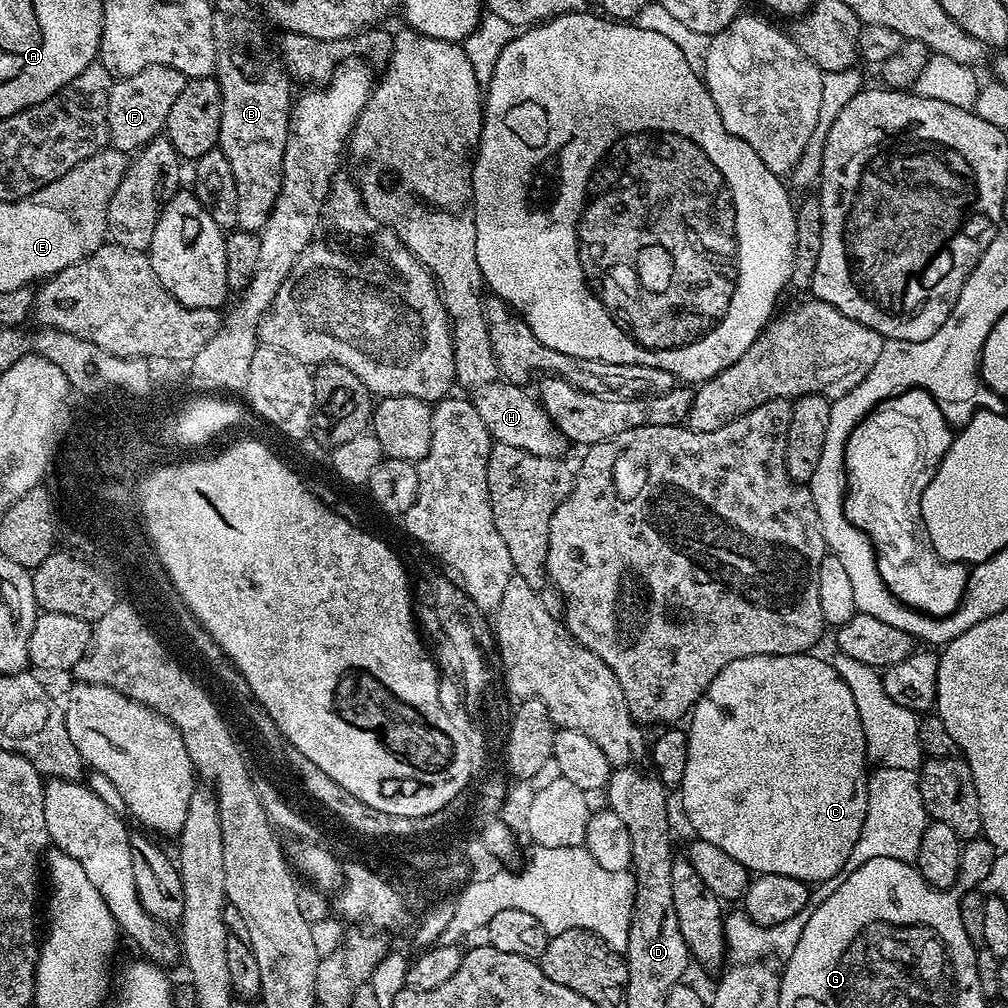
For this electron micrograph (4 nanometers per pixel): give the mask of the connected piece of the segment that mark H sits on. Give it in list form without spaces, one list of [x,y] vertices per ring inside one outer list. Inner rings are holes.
[[[499,379],[486,386],[475,389],[474,403],[478,410],[478,418],[486,422],[486,430],[493,441],[506,446],[518,446],[518,450],[526,450],[539,456],[563,457],[566,441],[556,428],[556,423],[546,414],[539,399],[524,393],[525,389],[518,384],[501,382]]]

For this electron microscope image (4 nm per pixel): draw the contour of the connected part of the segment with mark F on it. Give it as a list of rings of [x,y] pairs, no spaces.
[[[155,64],[138,74],[119,77],[108,89],[108,143],[122,153],[132,154],[164,132],[170,106],[182,94],[186,77],[170,66]]]

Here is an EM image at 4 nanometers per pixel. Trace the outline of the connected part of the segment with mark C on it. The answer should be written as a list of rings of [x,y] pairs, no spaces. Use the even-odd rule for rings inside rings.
[[[816,654],[747,656],[738,658],[738,662],[730,662],[730,666],[723,668],[714,678],[714,682],[710,682],[702,699],[696,703],[694,715],[691,717],[692,725],[687,725],[686,728],[688,757],[686,774],[678,789],[680,804],[696,831],[695,835],[706,842],[714,842],[714,846],[738,858],[738,862],[742,862],[742,866],[746,866],[749,873],[782,874],[798,878],[812,886],[822,880],[835,880],[844,872],[850,850],[854,850],[854,842],[858,842],[858,834],[862,834],[862,822],[866,818],[868,801],[870,761],[866,738],[862,734],[862,718],[858,718],[858,706],[854,706],[854,694],[850,694],[850,686],[846,686],[846,682],[837,672],[837,665],[819,660]]]

